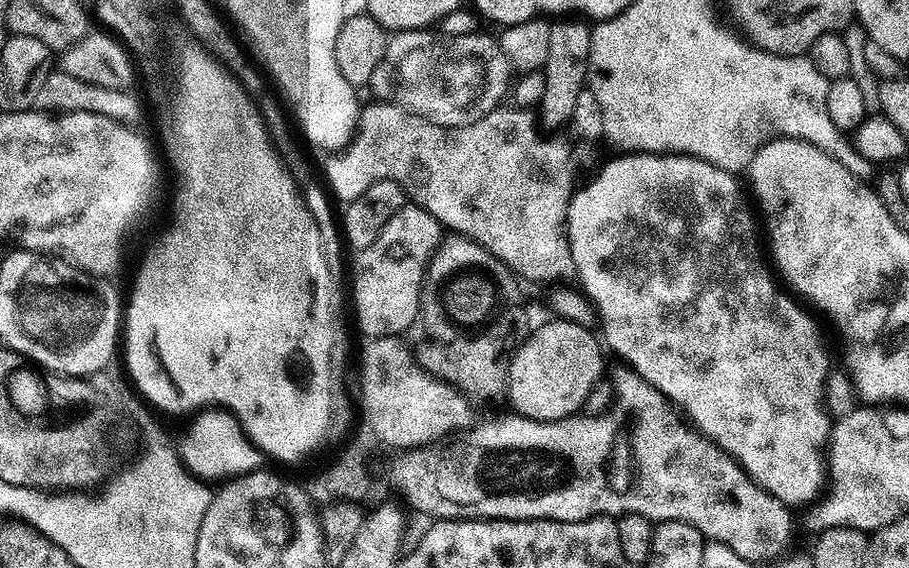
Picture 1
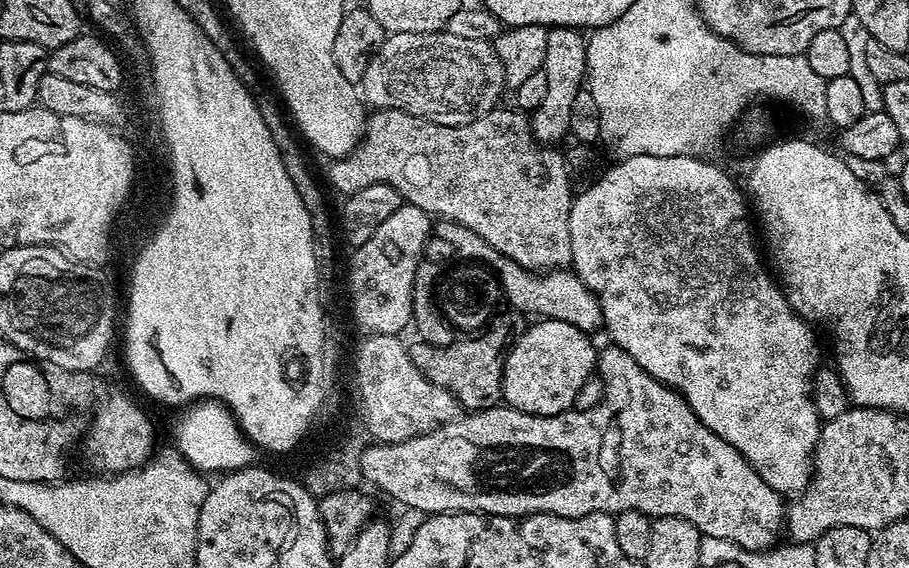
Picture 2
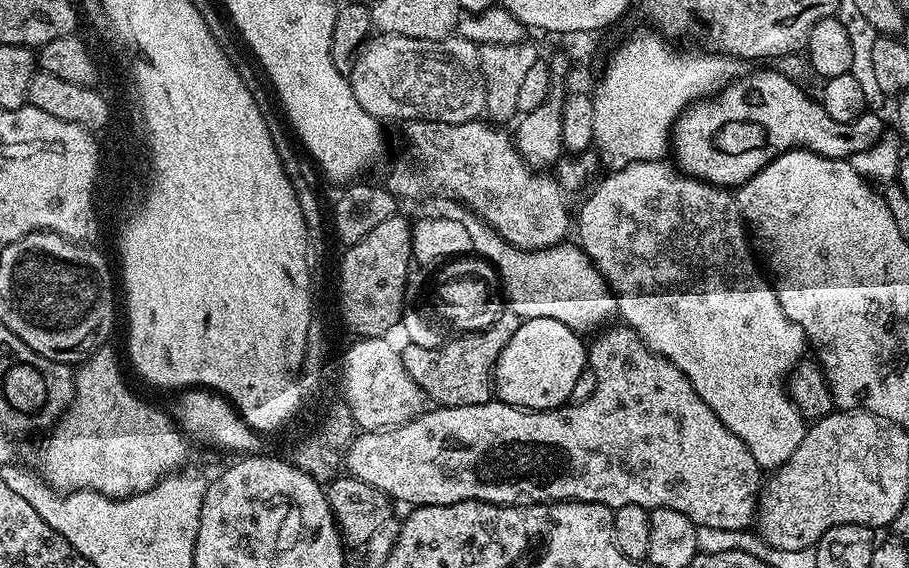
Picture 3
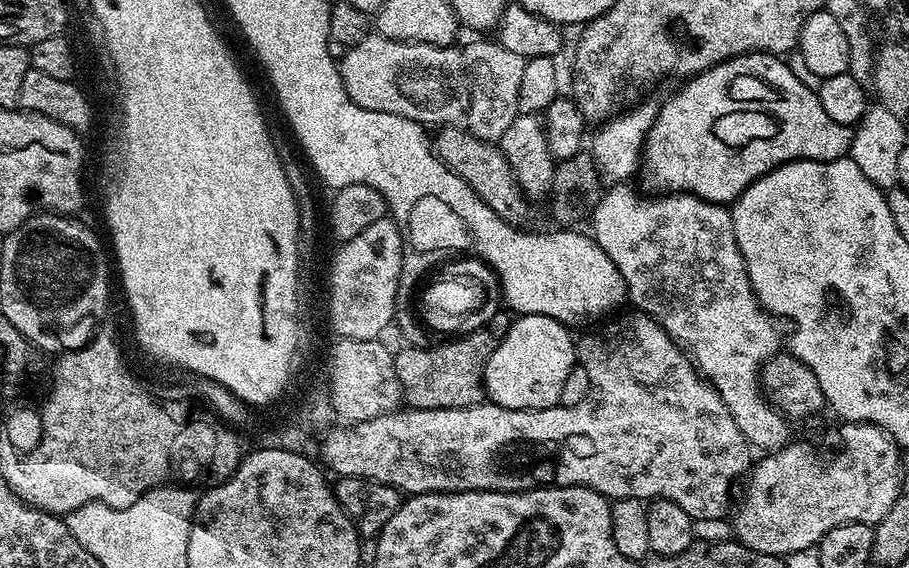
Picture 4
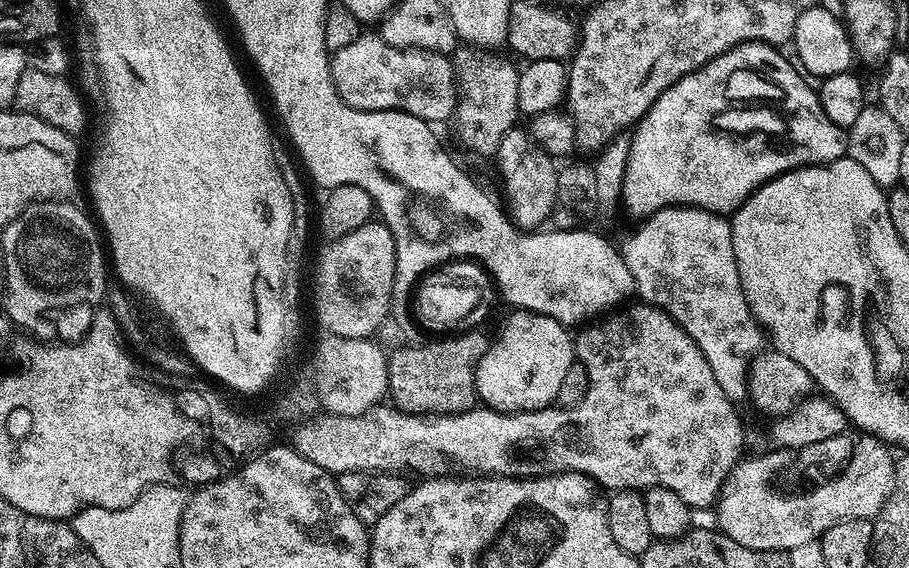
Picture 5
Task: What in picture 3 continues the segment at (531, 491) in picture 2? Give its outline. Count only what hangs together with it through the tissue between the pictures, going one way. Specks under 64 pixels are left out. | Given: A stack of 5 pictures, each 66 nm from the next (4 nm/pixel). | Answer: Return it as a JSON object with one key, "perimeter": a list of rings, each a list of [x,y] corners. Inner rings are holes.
{"perimeter":[[[605,327],[595,337],[597,340],[593,344],[587,345],[590,367],[596,379],[596,389],[594,394],[590,394],[590,398],[586,398],[586,402],[581,404],[569,402],[564,407],[554,408],[550,412],[530,412],[523,408],[515,408],[509,404],[503,404],[499,398],[487,400],[486,403],[478,406],[454,406],[453,408],[436,406],[397,428],[386,428],[382,432],[361,431],[357,434],[343,458],[343,467],[346,469],[347,475],[358,478],[362,482],[370,482],[370,486],[374,486],[374,490],[382,490],[382,494],[386,494],[394,502],[400,503],[401,500],[402,503],[408,504],[407,506],[418,508],[444,506],[463,500],[477,500],[487,504],[554,504],[557,500],[577,500],[578,502],[601,504],[613,510],[627,504],[642,506],[649,510],[654,508],[678,510],[678,514],[686,514],[686,518],[690,518],[696,523],[697,528],[714,526],[714,530],[738,530],[739,532],[751,529],[762,491],[762,470],[758,466],[758,462],[754,462],[754,454],[750,454],[750,450],[746,450],[742,438],[738,438],[731,432],[717,418],[714,410],[710,410],[710,406],[706,406],[706,402],[702,402],[702,398],[698,398],[694,386],[690,386],[686,374],[682,374],[682,370],[678,370],[678,366],[674,366],[666,358],[651,352],[632,328],[612,327]]]}

